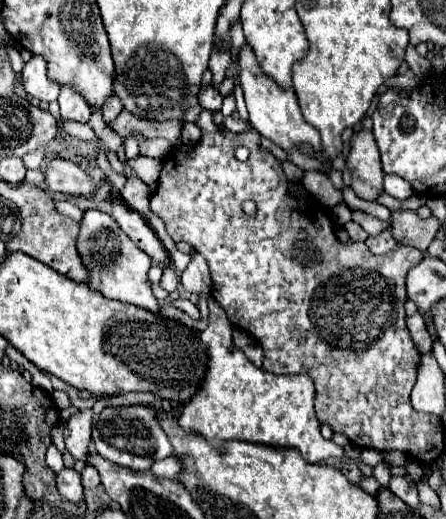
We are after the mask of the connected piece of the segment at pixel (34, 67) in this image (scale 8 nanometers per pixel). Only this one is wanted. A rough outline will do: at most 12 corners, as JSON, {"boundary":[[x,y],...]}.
{"boundary":[[45,59],[23,67],[23,87],[39,101],[55,101],[59,83],[47,77]]}

